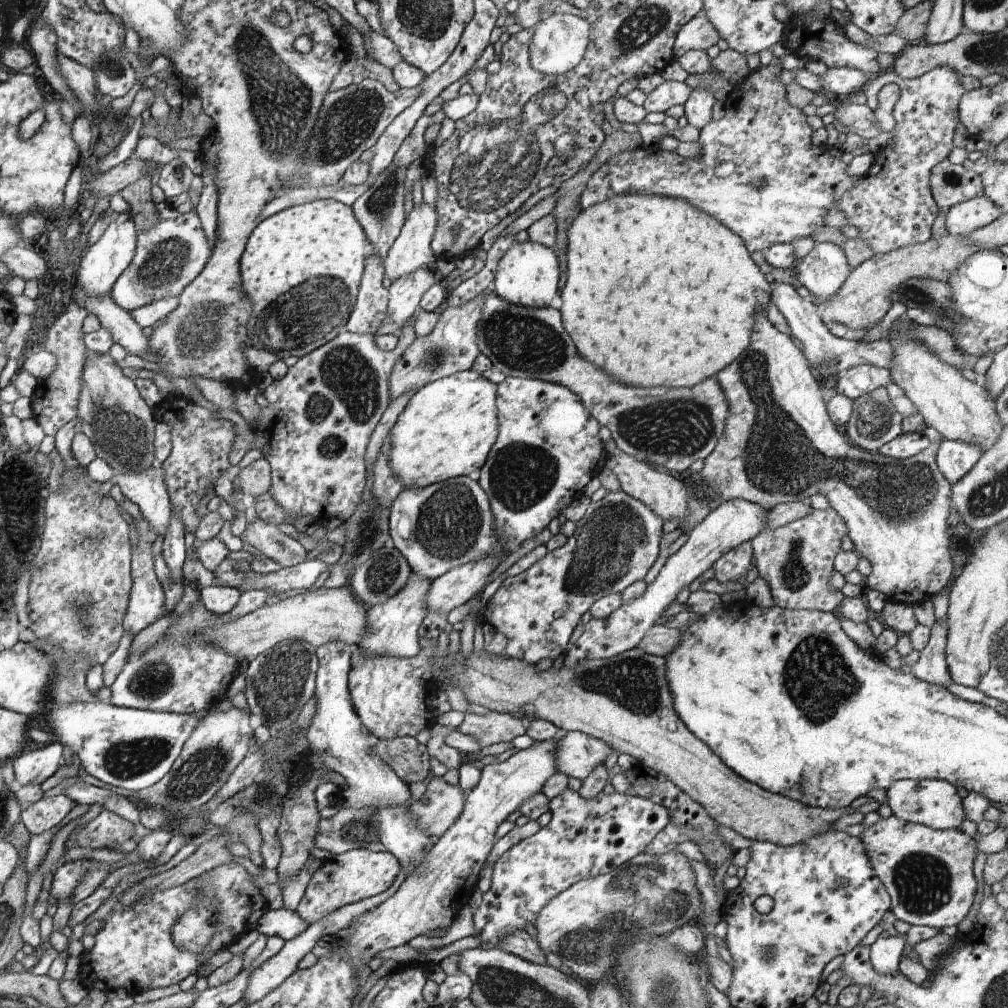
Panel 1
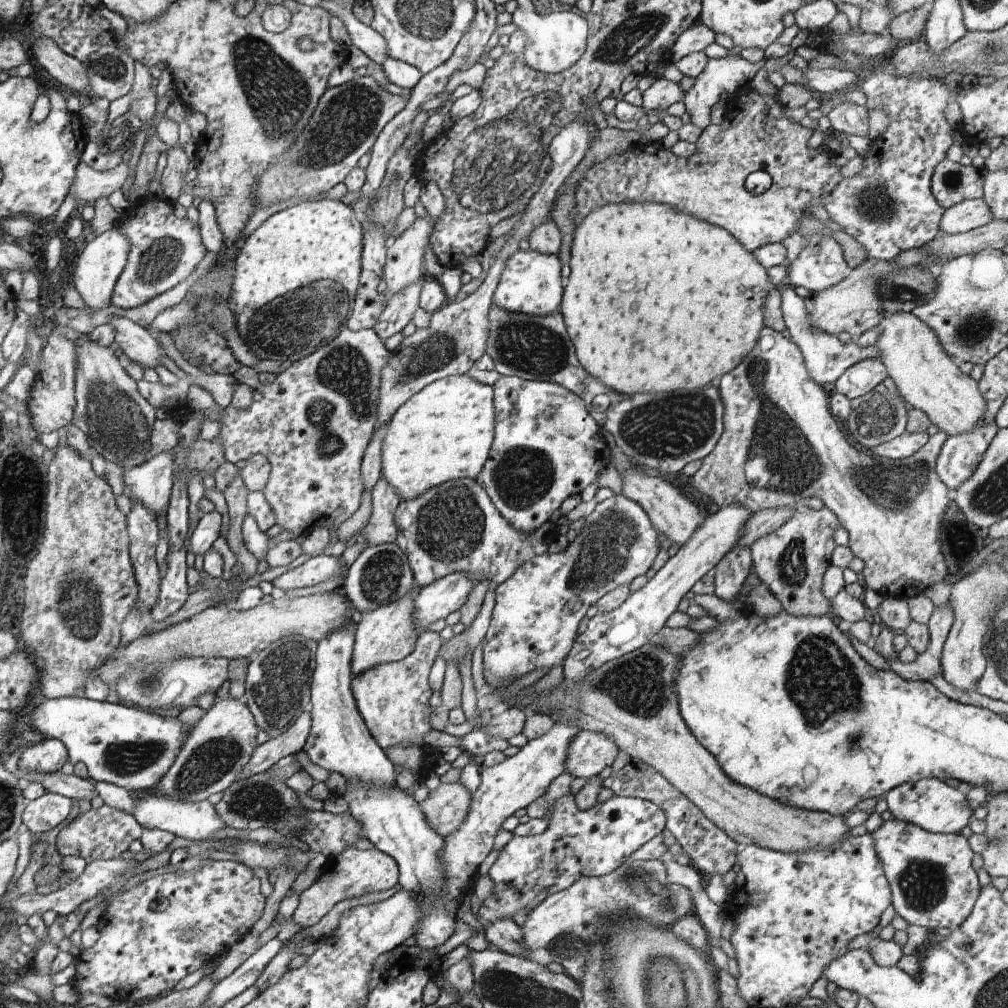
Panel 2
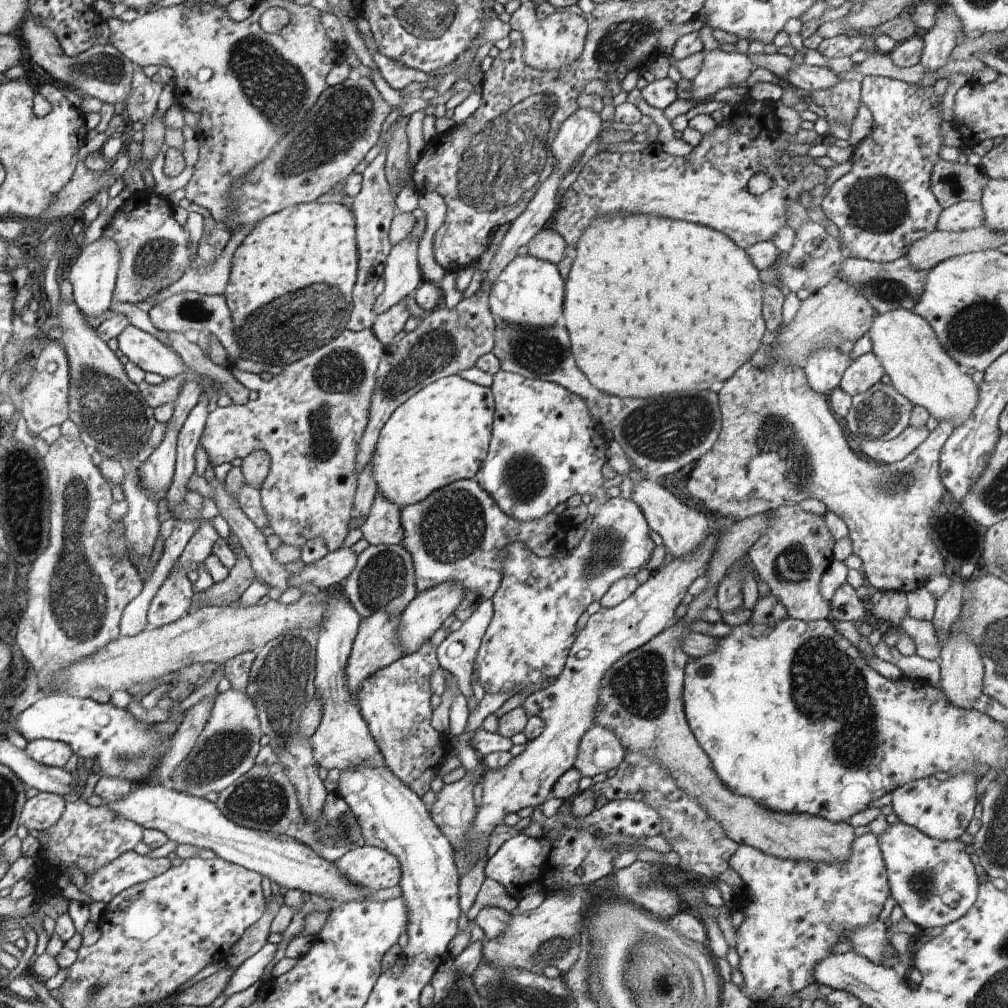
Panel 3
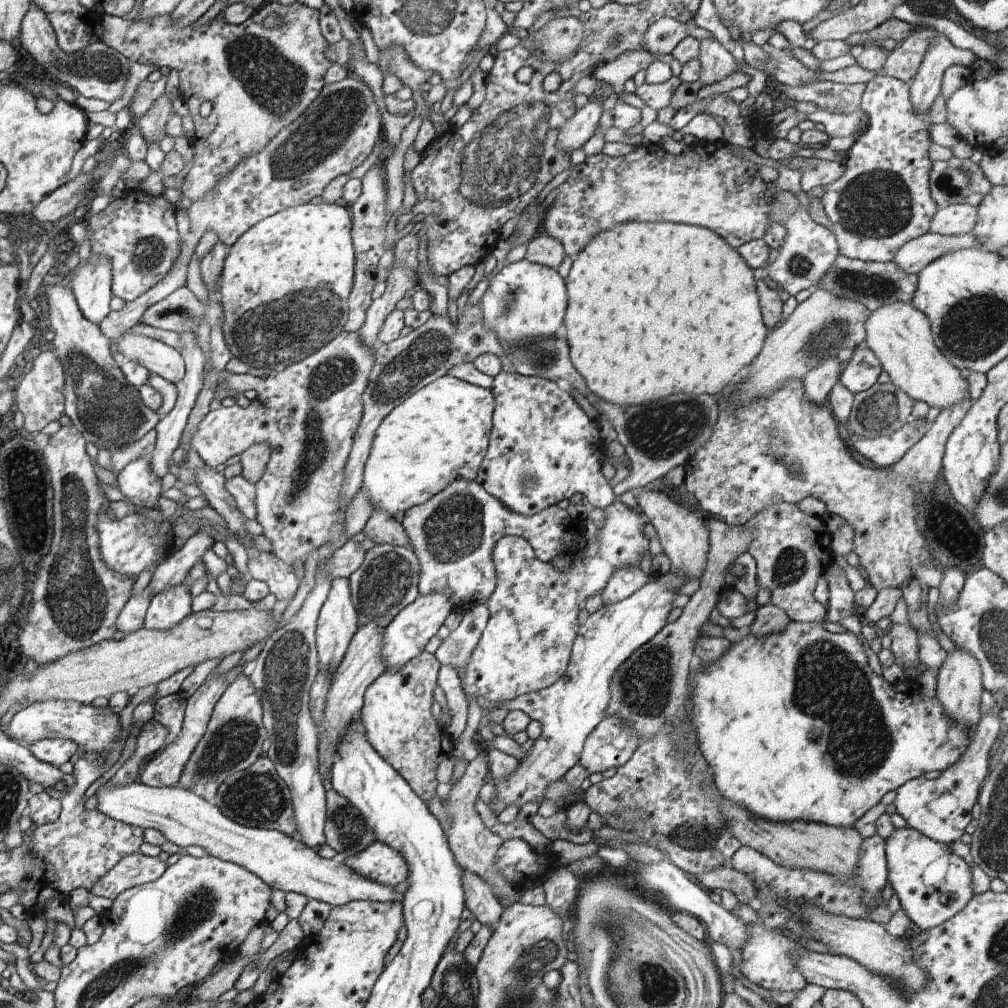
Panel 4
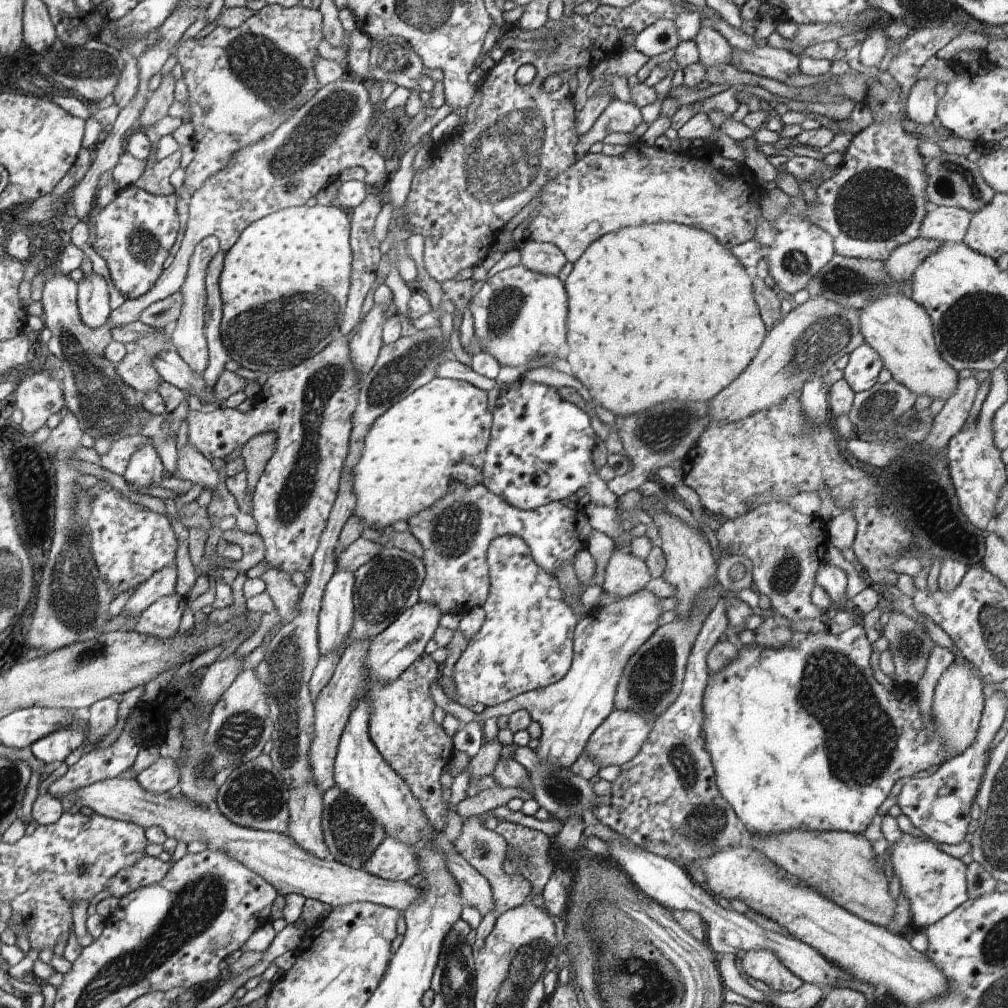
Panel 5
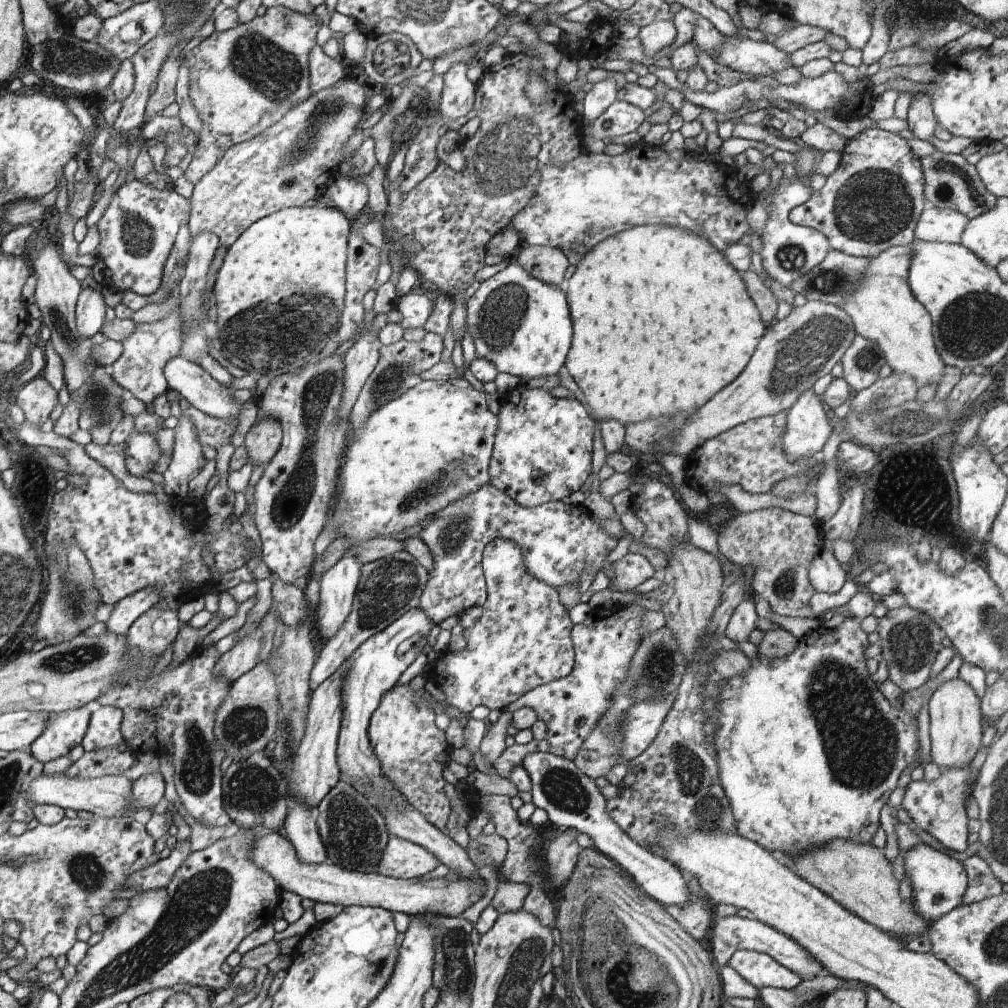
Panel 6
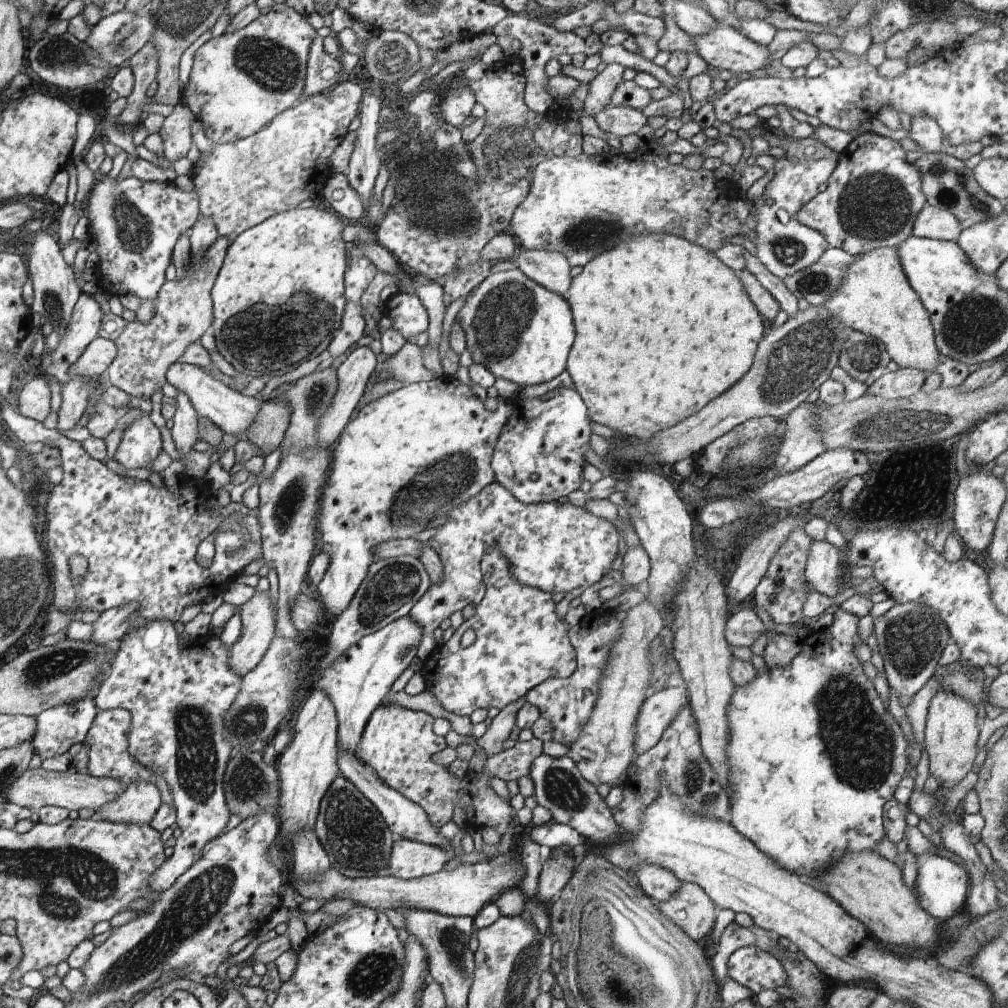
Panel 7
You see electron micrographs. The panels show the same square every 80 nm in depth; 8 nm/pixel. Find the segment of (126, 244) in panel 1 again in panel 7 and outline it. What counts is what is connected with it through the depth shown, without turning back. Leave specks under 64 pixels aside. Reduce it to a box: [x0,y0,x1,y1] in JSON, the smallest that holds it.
[38,293,104,385]

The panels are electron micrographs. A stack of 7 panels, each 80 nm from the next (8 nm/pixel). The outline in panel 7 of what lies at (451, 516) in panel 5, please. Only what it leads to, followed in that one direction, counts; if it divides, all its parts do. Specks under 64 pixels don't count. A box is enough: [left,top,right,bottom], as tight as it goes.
[409,481,624,661]

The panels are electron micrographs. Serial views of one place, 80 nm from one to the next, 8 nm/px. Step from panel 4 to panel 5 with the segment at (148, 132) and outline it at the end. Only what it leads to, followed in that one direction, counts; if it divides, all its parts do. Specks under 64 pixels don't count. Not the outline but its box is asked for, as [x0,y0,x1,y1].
[140,72,174,132]

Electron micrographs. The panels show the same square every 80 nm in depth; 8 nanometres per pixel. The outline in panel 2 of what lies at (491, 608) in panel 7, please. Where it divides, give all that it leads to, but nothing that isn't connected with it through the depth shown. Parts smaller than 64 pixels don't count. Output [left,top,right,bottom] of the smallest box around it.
[482,493,661,690]

